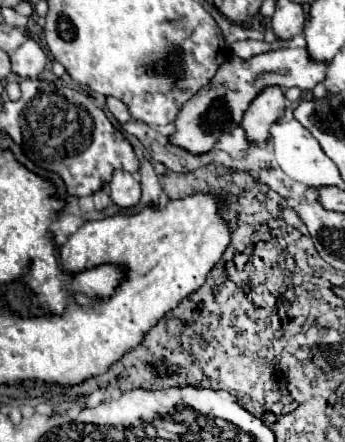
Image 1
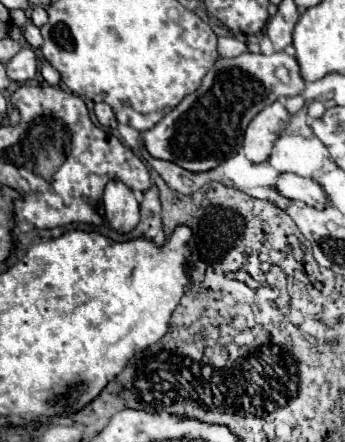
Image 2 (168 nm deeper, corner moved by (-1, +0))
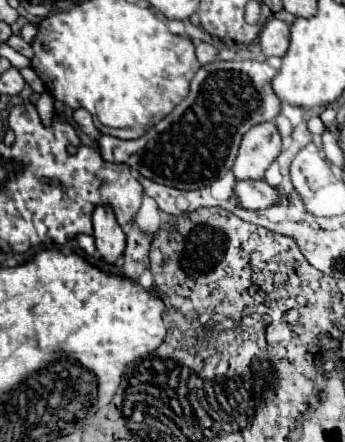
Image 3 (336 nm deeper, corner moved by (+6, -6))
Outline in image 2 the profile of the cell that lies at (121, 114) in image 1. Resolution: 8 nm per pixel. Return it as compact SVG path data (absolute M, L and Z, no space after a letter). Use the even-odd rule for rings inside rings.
M100 102L94 106L94 114L98 118L98 122L110 130L116 130L118 128L118 120L116 120L116 114L112 112L112 108L106 104L106 102Z

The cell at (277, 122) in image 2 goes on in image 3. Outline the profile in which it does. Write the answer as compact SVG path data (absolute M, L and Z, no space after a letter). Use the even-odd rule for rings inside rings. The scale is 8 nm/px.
M271 122L253 126L241 140L233 164L237 180L263 180L265 170L281 152L281 136Z

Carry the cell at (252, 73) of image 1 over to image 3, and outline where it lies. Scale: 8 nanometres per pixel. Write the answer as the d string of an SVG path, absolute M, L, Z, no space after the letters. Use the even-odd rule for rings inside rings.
M215 60L203 64L191 80L187 100L177 104L157 126L137 140L99 136L95 146L105 162L127 164L157 184L177 190L209 186L231 170L243 134L251 126L269 122L279 114L281 100L271 90L275 74L275 68L257 60Z

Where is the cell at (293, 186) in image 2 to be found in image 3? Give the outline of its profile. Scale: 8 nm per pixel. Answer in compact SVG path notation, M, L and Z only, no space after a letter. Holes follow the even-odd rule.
M265 180L237 182L233 188L233 196L235 196L237 204L247 210L261 210L261 208L267 208L267 206L275 204L277 200L281 200L281 194L277 194L277 190L271 188Z

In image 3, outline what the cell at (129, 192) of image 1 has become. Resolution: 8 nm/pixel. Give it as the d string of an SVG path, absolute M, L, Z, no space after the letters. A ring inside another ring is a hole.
M97 206L93 212L95 248L105 264L115 264L125 250L125 234L109 206Z

